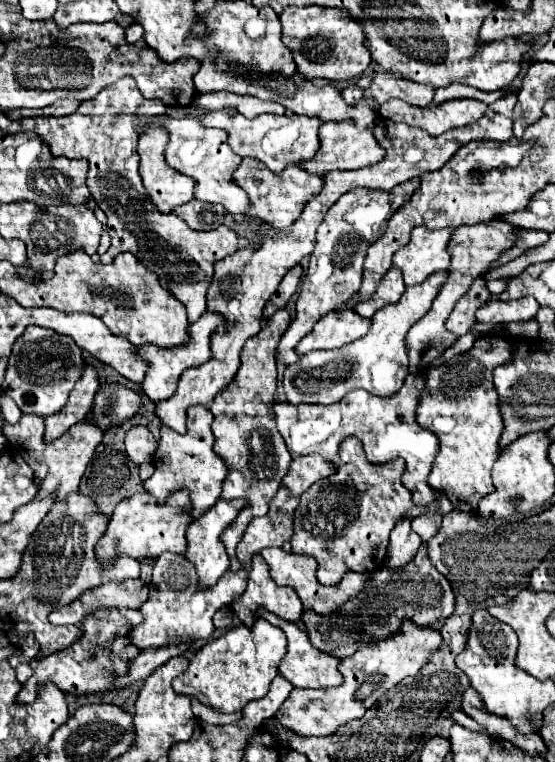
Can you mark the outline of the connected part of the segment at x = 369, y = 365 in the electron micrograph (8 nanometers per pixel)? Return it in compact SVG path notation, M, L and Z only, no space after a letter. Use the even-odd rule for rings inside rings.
M440 271L428 277L422 285L406 287L398 303L386 305L374 313L372 327L364 337L340 349L312 351L308 355L302 355L298 363L288 365L282 379L288 403L290 405L300 405L300 403L330 405L344 399L354 389L366 389L378 397L394 395L402 387L408 375L408 355L404 347L404 335L408 333L410 325L414 325L420 317L424 317L424 313L432 305L432 299L436 297L444 281L446 281L446 271Z

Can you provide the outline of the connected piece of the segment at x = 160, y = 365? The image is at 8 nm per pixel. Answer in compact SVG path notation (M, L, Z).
M204 311L202 317L194 323L188 325L188 345L178 345L176 349L156 349L154 345L140 345L140 357L144 357L144 361L148 361L148 375L144 377L142 383L142 391L146 393L146 397L154 403L168 399L178 385L178 379L182 375L184 369L188 367L198 367L202 363L206 363L212 355L210 351L210 337L216 331L216 327L220 325L228 325L228 321L224 321L224 317L220 317L220 313L212 313L212 311Z

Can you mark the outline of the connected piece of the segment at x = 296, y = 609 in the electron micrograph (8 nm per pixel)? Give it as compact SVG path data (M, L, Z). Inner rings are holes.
M252 557L252 565L248 569L248 587L230 603L230 611L246 627L250 627L260 609L294 623L300 621L302 615L302 603L300 597L296 597L296 591L292 587L278 587L268 575L266 561L262 557Z

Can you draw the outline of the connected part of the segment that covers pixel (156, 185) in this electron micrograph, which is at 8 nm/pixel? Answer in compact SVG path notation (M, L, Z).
M148 125L148 129L138 139L140 177L142 177L142 183L144 183L150 199L152 199L152 203L162 213L170 213L174 207L184 205L190 199L194 199L194 187L196 187L196 181L192 181L192 177L182 175L182 173L176 173L176 169L172 169L164 161L164 155L158 153L158 147L164 147L166 143L168 143L168 133L164 133L164 127L162 125Z

